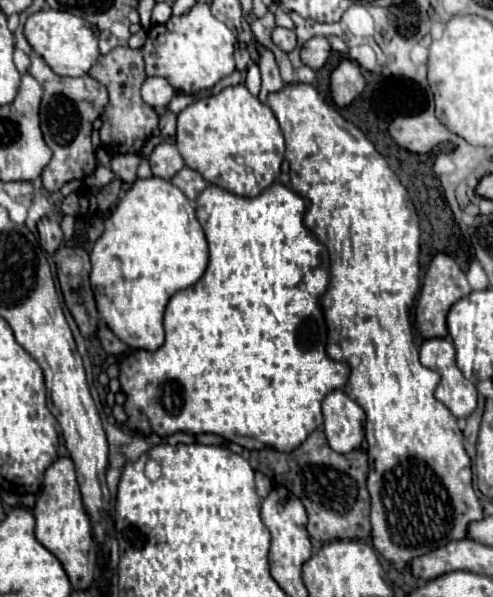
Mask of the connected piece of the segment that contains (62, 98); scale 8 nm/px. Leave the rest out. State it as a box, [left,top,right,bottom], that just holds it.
[28,53,108,193]

